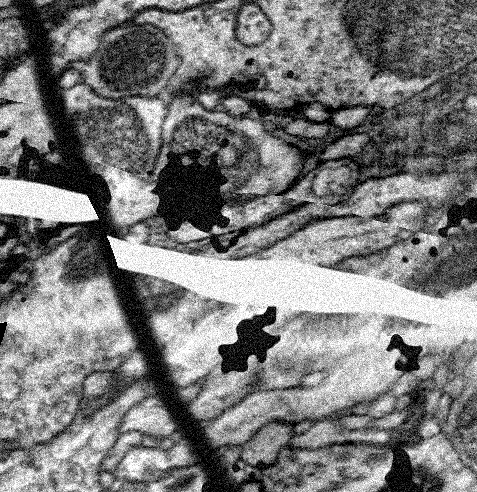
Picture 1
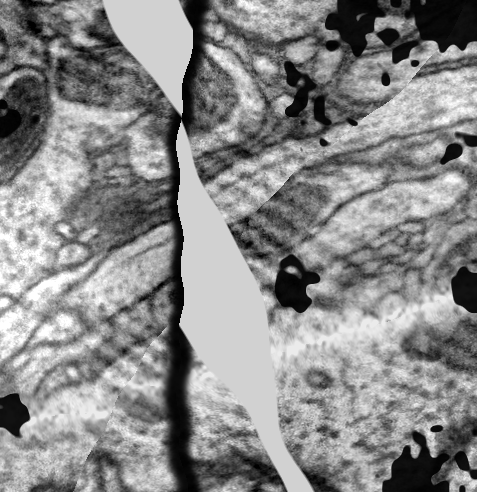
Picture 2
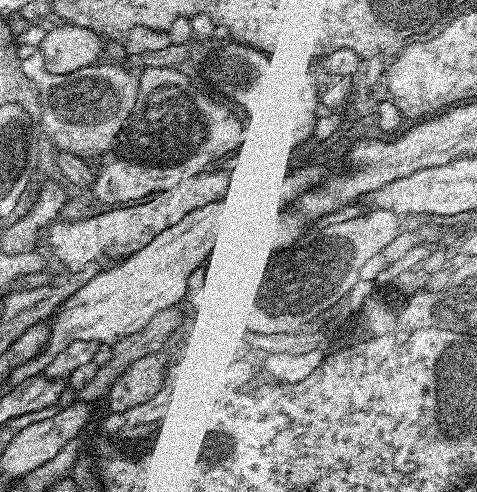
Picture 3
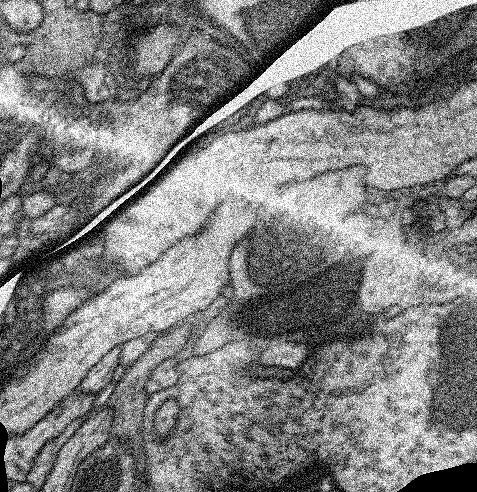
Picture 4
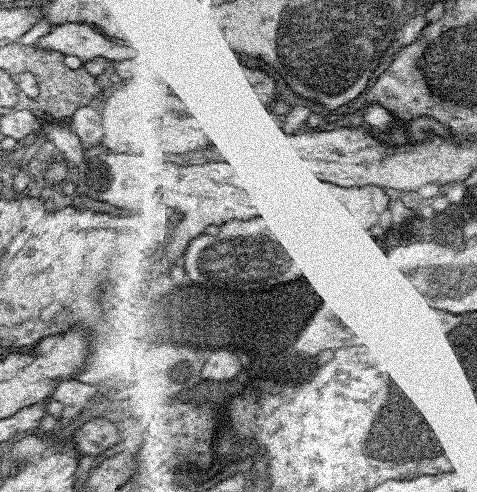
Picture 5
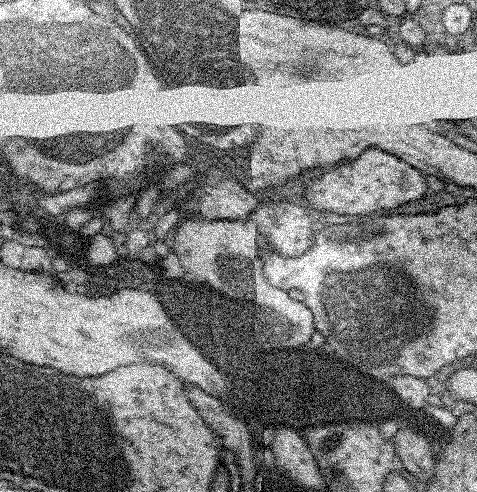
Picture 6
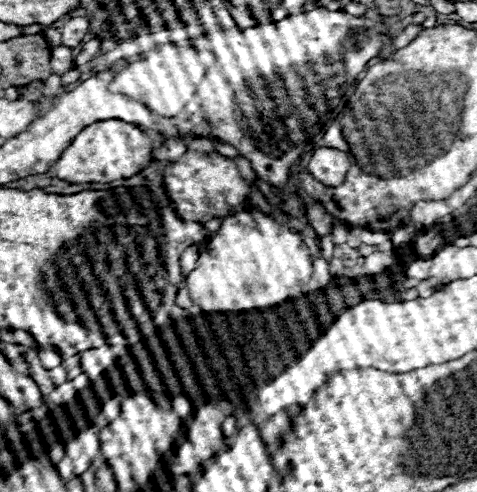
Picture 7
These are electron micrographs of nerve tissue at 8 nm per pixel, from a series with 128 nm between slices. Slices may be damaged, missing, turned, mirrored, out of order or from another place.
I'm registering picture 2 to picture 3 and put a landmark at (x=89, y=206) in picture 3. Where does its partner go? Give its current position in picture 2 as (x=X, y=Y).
(x=95, y=180)

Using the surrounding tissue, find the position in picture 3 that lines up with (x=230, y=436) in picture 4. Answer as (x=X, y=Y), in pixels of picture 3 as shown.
(x=229, y=469)

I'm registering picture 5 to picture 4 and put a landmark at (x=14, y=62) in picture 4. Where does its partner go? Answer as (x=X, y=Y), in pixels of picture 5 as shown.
(x=18, y=107)

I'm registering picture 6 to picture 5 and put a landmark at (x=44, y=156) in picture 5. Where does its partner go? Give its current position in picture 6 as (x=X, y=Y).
(x=462, y=163)

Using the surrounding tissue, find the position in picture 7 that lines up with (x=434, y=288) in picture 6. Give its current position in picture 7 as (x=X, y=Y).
(x=59, y=260)

